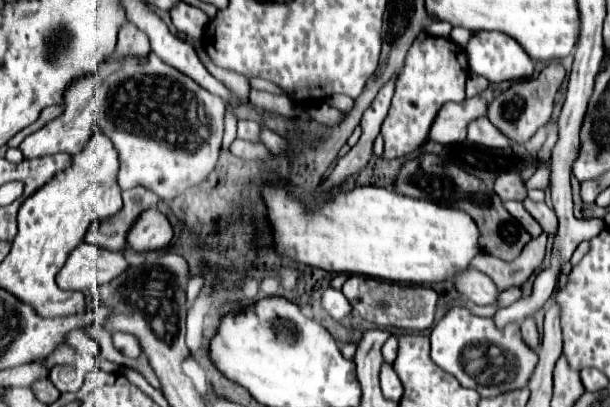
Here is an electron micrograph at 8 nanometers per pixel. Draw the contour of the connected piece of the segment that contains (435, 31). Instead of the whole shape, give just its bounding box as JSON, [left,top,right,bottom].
[426,19,451,38]

